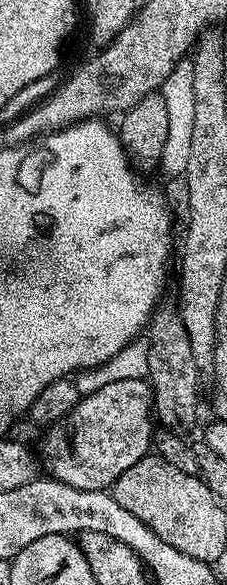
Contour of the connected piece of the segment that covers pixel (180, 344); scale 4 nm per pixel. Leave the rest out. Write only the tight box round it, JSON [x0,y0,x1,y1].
[147,307,201,430]

